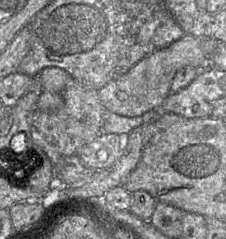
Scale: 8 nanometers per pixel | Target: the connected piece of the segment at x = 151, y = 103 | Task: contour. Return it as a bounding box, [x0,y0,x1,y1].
[99,33,209,117]

